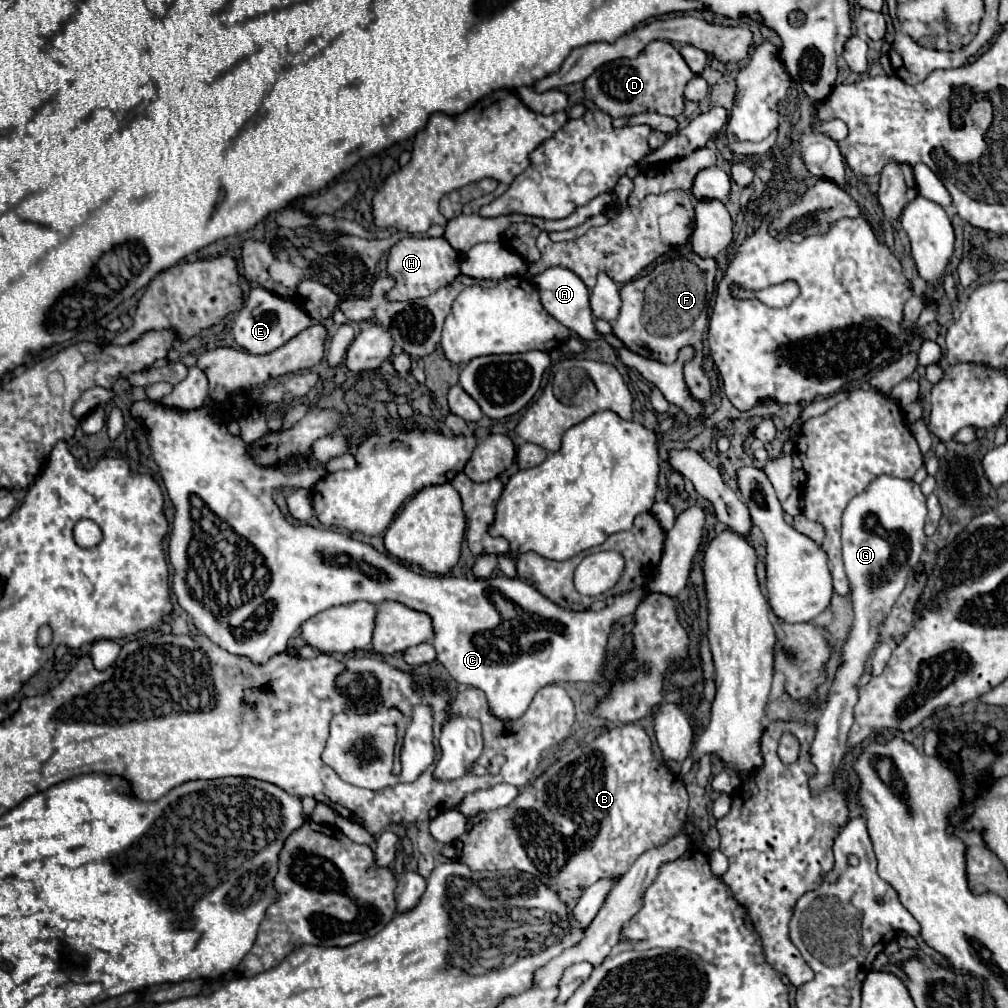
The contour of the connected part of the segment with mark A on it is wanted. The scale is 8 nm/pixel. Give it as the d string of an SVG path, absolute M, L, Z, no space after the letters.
M554 266L554 268L548 268L546 272L538 274L532 278L532 282L538 286L540 290L540 298L542 298L542 306L544 310L554 316L560 324L564 324L566 328L570 328L574 334L578 334L582 340L604 340L608 342L610 346L614 346L616 350L622 348L624 344L614 336L614 334L600 334L594 326L594 316L592 316L592 308L590 308L590 294L588 294L588 288L586 284L568 268L562 268L562 266Z

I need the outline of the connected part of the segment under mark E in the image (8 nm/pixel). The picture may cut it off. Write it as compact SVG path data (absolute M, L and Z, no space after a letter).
M258 286L258 288L252 288L244 308L234 318L232 334L234 334L234 340L250 354L268 354L284 346L288 340L292 340L296 334L300 334L308 326L312 326L312 318L308 318L308 314L304 314L300 306L296 306L288 298L280 298L278 294Z

